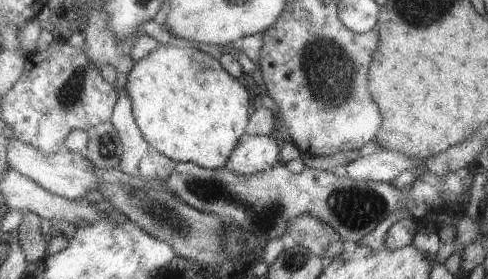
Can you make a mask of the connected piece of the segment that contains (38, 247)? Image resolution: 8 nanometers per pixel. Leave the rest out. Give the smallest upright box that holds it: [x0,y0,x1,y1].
[18,209,47,263]

